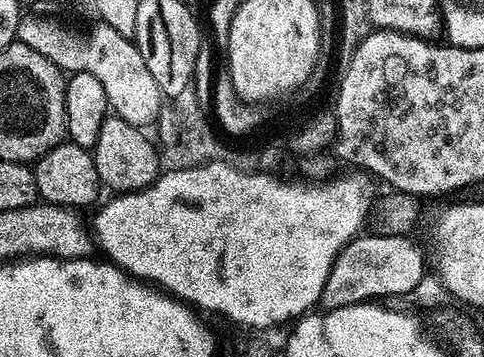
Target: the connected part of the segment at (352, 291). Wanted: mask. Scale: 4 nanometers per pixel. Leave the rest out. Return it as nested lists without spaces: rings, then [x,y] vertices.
[[[369,234],[357,236],[337,254],[321,294],[320,306],[324,310],[395,295],[409,295],[427,273],[426,256],[424,259],[412,236]]]

